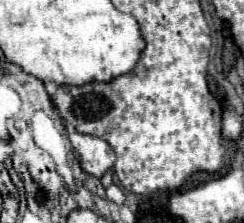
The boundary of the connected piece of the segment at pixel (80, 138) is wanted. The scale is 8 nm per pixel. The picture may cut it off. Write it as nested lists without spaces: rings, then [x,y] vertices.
[[[71,132],[69,140],[81,158],[81,168],[87,174],[101,178],[113,166],[115,152],[107,140],[79,132]]]

